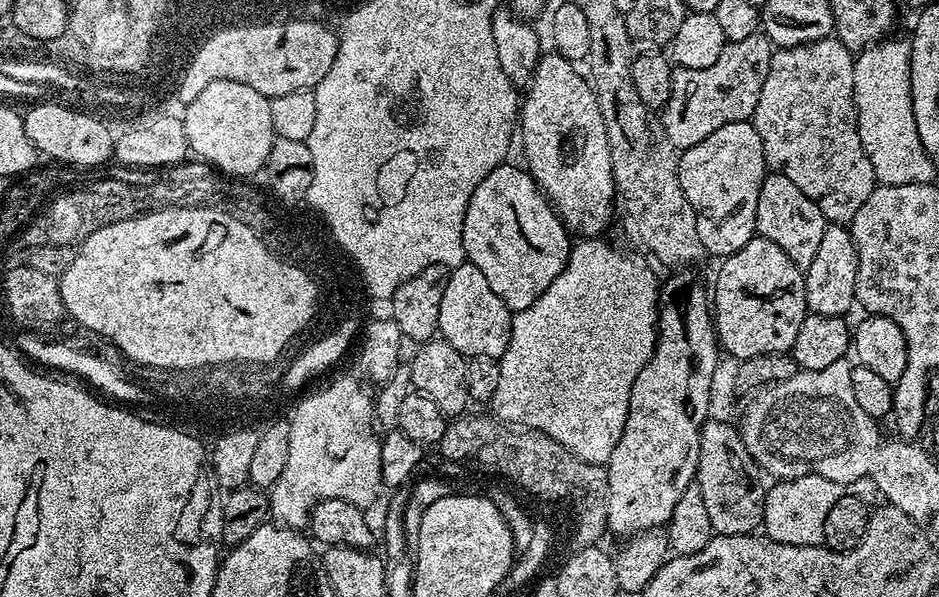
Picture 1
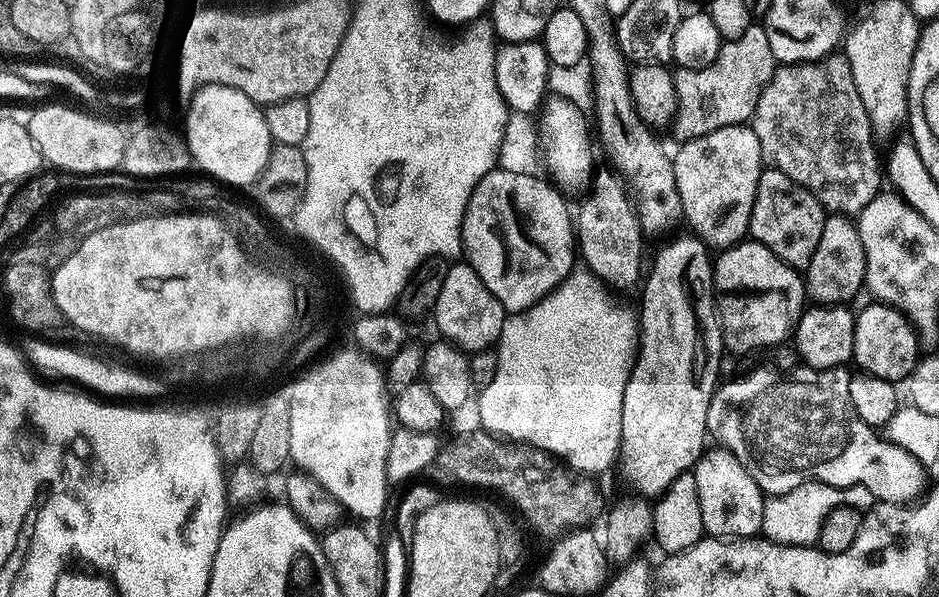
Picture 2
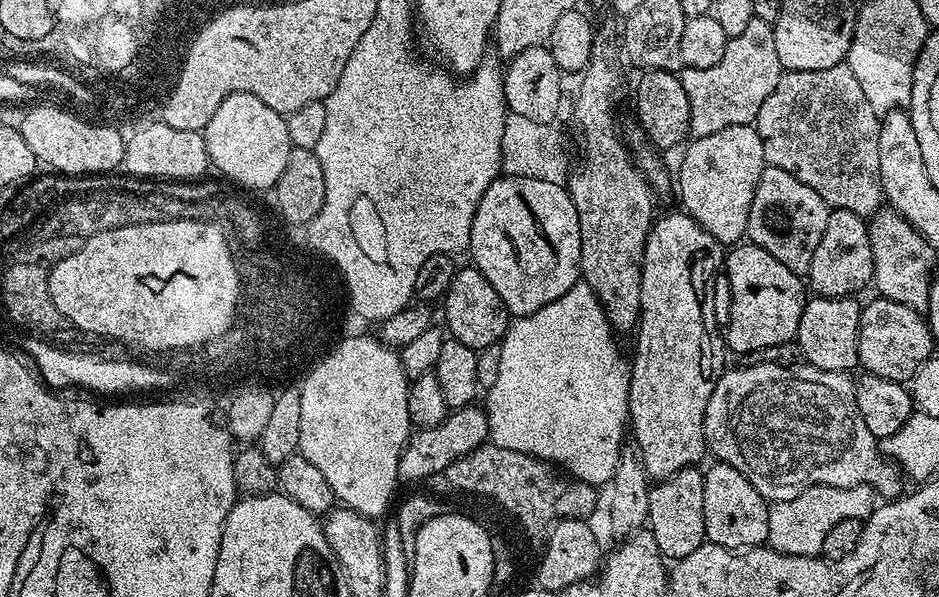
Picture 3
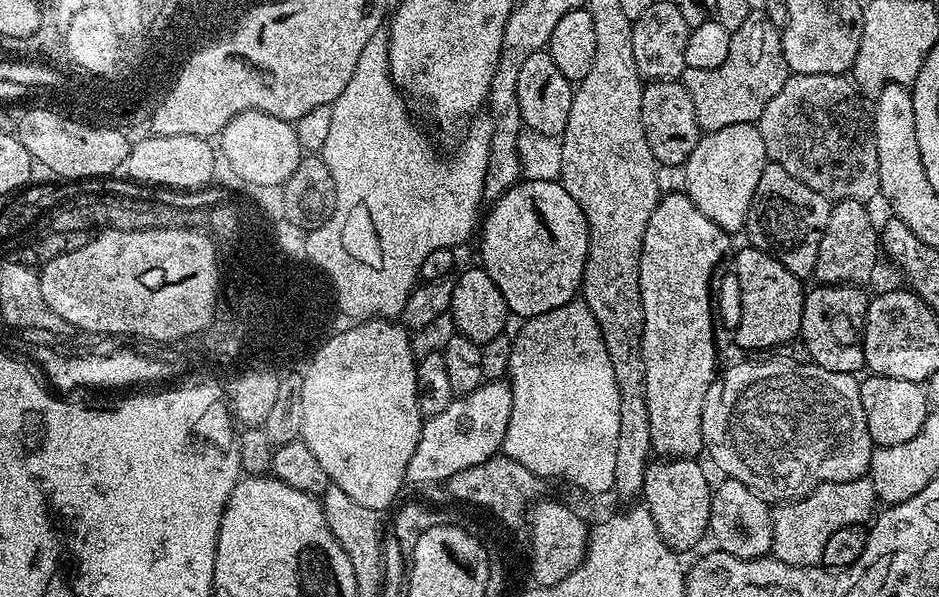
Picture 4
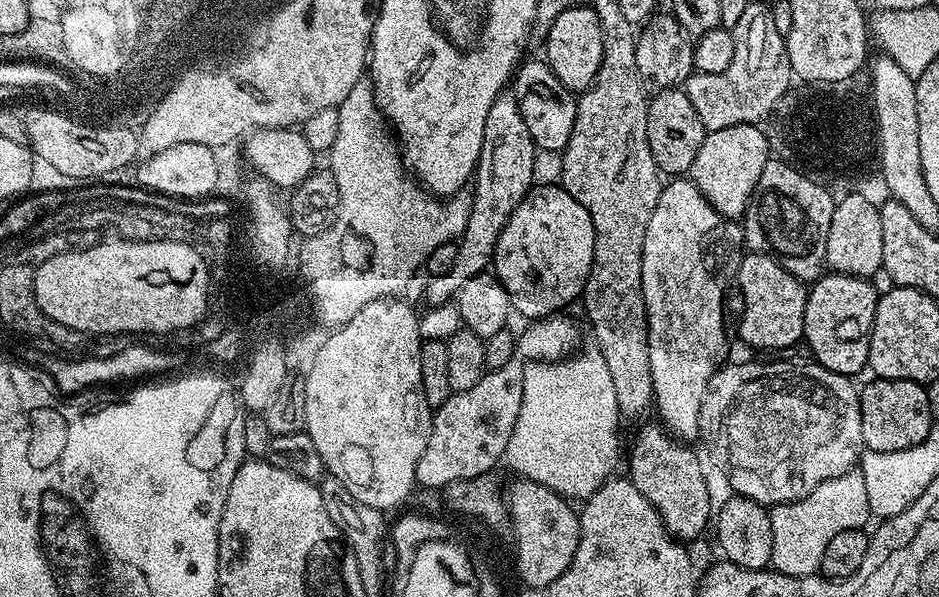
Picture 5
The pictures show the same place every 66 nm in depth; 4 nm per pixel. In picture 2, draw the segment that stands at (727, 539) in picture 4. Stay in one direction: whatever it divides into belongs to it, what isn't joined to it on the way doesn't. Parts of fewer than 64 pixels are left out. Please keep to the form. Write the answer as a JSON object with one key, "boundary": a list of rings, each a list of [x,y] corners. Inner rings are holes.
{"boundary":[[[723,446],[712,447],[705,451],[694,469],[698,482],[698,502],[702,502],[705,533],[712,538],[755,537],[764,521],[765,493],[761,492],[752,473],[742,462],[738,462],[730,449]]]}

